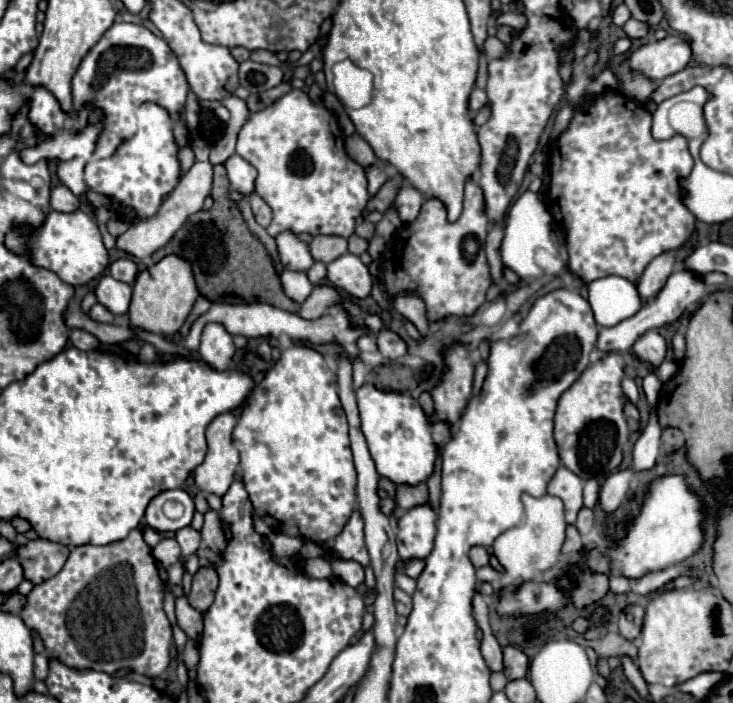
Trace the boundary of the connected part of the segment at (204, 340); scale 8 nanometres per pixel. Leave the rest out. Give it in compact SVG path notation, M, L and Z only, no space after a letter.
M209 322L201 334L199 356L201 360L209 360L213 368L229 368L231 358L235 354L235 344L231 334L219 322Z

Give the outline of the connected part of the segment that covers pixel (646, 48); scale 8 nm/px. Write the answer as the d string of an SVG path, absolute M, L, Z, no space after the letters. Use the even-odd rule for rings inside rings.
M667 36L665 40L643 44L637 50L633 50L629 58L623 62L623 66L647 76L649 80L659 82L685 68L689 60L691 52L689 44L685 44L685 38Z

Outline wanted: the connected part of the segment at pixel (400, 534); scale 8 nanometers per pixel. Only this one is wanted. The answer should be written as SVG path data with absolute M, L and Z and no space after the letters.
M429 504L403 512L397 522L397 546L399 556L407 558L427 558L433 550L437 514Z

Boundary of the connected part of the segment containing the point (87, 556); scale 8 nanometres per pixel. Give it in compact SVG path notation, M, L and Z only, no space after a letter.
M133 530L117 544L73 548L61 572L31 590L21 618L29 628L39 632L47 654L57 656L71 668L91 668L109 674L125 668L155 678L169 666L173 646L171 622L163 610L163 600L163 582L151 548L145 544L141 530Z

